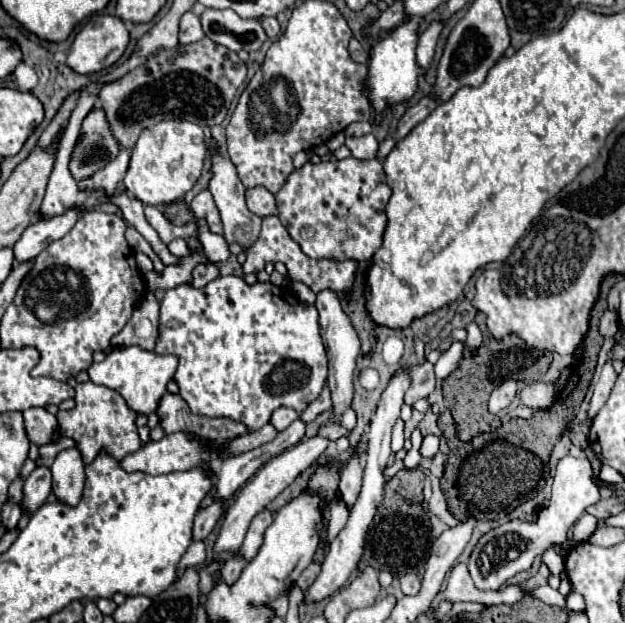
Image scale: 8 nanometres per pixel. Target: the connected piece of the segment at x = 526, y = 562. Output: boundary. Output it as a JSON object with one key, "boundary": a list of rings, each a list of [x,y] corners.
{"boundary":[[[563,456],[557,464],[557,472],[553,478],[553,492],[551,492],[551,504],[539,512],[537,522],[521,522],[521,520],[509,520],[495,530],[481,536],[477,542],[471,558],[469,558],[469,572],[479,590],[499,590],[509,578],[513,578],[517,572],[529,570],[533,560],[541,556],[547,548],[563,546],[569,550],[573,542],[569,540],[567,532],[569,528],[581,518],[587,506],[599,502],[599,486],[593,478],[593,468],[587,458],[573,458]]]}

